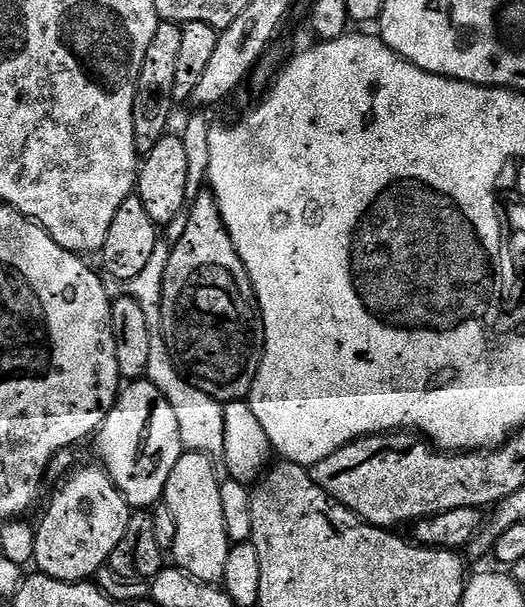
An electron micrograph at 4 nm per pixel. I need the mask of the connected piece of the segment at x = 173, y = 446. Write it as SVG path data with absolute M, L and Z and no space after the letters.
M141 379L121 388L114 407L94 434L99 464L108 472L128 504L144 511L163 498L166 479L182 452L174 407L151 380Z

